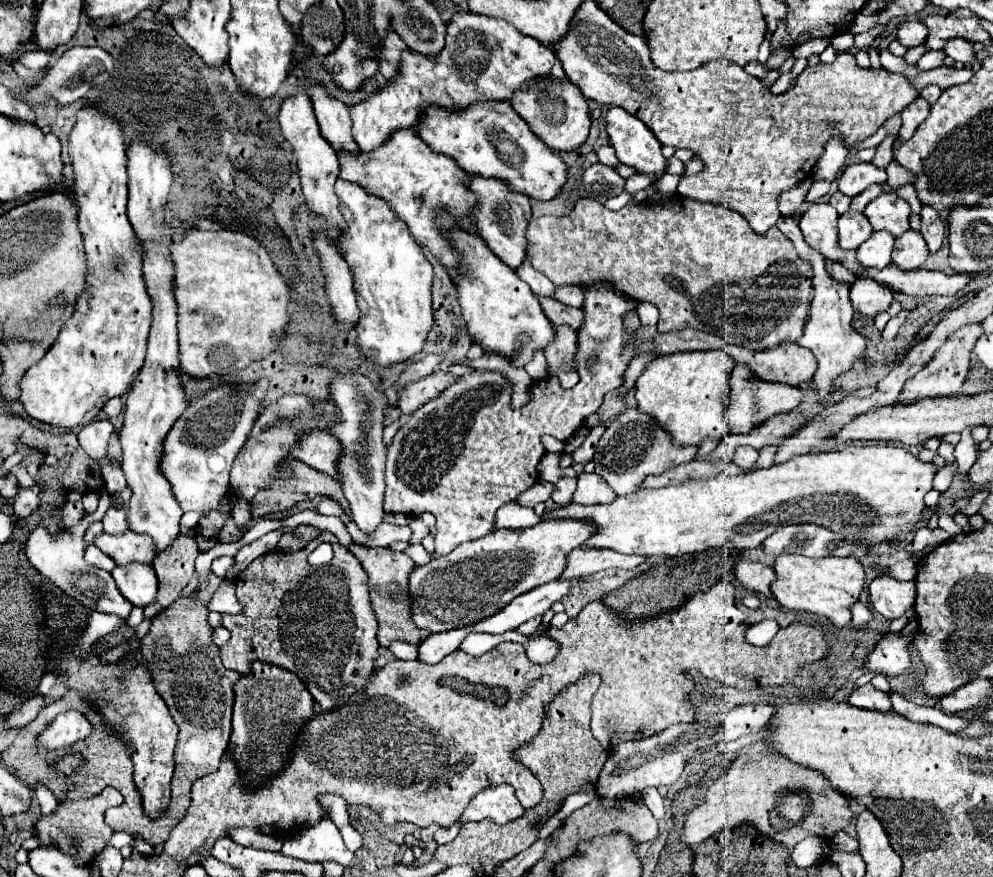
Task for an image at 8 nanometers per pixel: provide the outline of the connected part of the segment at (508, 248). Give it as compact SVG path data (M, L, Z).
M474 173L468 175L468 189L476 195L476 205L470 213L470 223L476 227L486 245L512 269L522 263L526 251L526 227L530 221L530 197L512 191L502 179L486 179Z

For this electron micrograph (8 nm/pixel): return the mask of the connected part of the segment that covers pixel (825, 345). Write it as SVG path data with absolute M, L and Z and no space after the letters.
M824 269L814 271L812 277L812 289L814 289L814 299L812 299L812 309L810 309L810 317L808 323L804 327L804 335L798 339L798 345L808 347L814 357L818 359L818 369L814 375L814 387L818 391L818 399L836 403L834 399L830 399L830 393L834 391L834 381L840 373L848 371L854 361L858 357L864 355L866 349L866 339L852 327L852 305L850 305L850 297L848 297L848 283L844 281L836 281L834 277L830 277Z

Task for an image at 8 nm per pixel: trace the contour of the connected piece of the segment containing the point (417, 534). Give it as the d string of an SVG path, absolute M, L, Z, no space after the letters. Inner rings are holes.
M420 515L420 517L412 517L412 521L410 521L410 529L412 529L412 537L410 537L410 545L414 545L414 543L420 543L428 533L430 533L430 529L432 529L432 519L430 519L430 515L428 515L428 519L426 519L426 515Z

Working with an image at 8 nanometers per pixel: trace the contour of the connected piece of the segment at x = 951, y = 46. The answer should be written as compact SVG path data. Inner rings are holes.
M950 39L948 43L946 43L946 47L944 47L944 51L946 51L946 55L948 57L952 57L954 61L960 61L960 63L964 63L964 65L972 65L972 63L976 63L976 53L974 53L974 43L970 43L970 41L964 41L964 39Z

